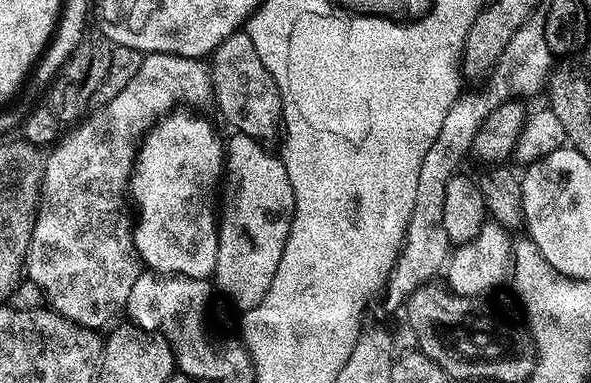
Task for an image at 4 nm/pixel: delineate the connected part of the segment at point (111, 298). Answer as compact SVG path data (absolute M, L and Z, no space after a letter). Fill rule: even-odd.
M152 52L143 55L136 78L132 78L112 102L101 105L95 116L87 115L70 130L75 132L66 137L63 135L49 149L50 156L48 152L42 166L42 191L38 193L38 211L34 213L34 228L30 232L30 245L26 248L24 276L39 289L43 301L58 315L82 328L102 330L117 312L125 309L128 294L132 294L132 285L140 274L140 264L135 253L127 245L126 249L121 238L114 233L114 216L110 212L117 210L118 199L127 191L132 153L140 137L155 120L177 109L181 100L186 103L183 105L198 106L194 104L209 101L211 96L210 74L201 59Z

